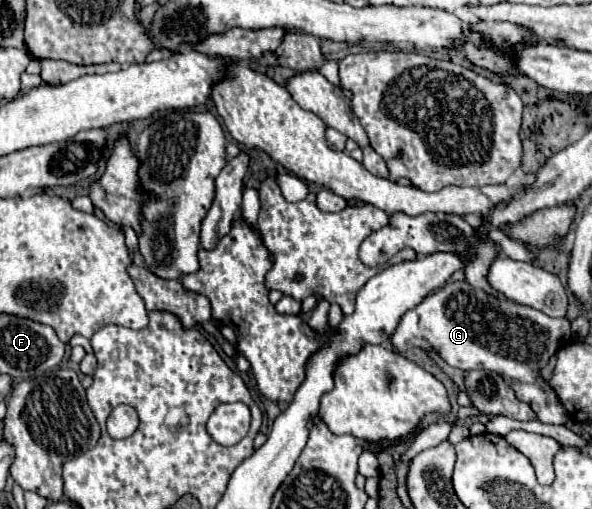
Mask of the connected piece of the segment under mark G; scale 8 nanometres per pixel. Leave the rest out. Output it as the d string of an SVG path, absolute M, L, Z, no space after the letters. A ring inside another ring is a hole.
M458 280L432 292L416 308L404 314L392 334L392 346L398 352L408 350L410 346L436 352L446 364L464 372L472 368L496 370L514 390L516 398L530 404L540 422L566 424L568 414L560 398L540 374L548 360L558 352L564 338L570 338L570 322L566 318L550 318L536 308L488 294Z

